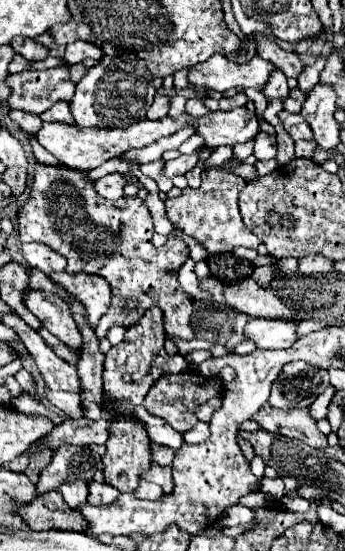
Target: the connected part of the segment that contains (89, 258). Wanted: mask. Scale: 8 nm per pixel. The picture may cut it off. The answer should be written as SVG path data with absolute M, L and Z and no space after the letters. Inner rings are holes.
M34 163L34 179L30 189L30 199L18 207L18 235L22 243L38 241L54 249L56 253L68 259L66 271L70 273L94 273L104 277L112 287L112 305L110 311L96 325L96 337L104 339L114 325L130 327L134 325L146 309L158 305L164 311L164 329L170 337L180 337L186 341L194 339L194 329L190 325L194 299L178 283L178 271L184 261L190 257L188 245L180 239L169 237L160 247L152 245L152 217L146 203L140 197L120 197L118 201L108 201L98 195L94 181L88 179L88 171L74 171L66 165L46 165Z

